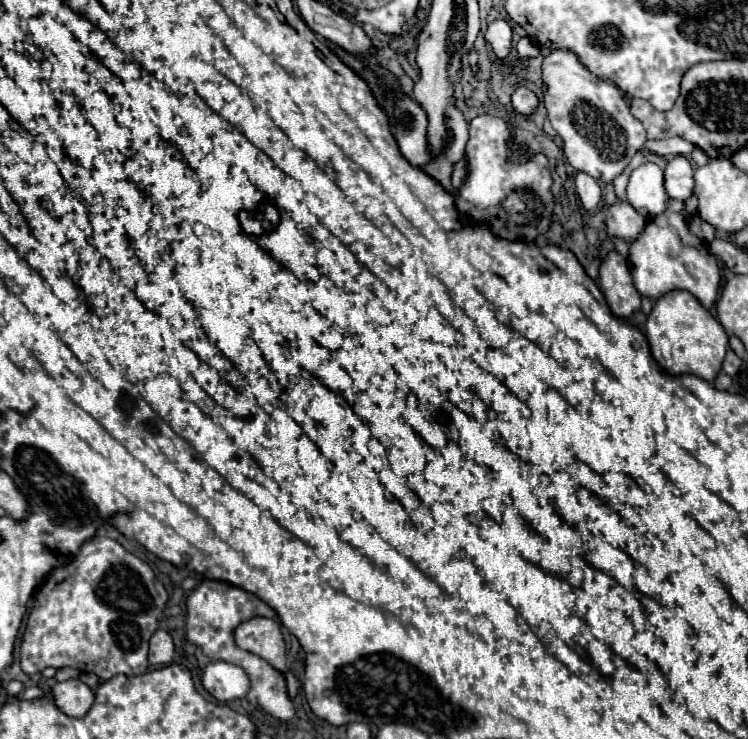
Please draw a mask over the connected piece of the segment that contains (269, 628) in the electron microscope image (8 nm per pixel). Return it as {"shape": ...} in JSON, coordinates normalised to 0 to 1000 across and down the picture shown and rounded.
{"shape":[[[336,835],[314,851],[314,873],[354,892],[373,908],[384,908],[376,846],[368,838]]]}

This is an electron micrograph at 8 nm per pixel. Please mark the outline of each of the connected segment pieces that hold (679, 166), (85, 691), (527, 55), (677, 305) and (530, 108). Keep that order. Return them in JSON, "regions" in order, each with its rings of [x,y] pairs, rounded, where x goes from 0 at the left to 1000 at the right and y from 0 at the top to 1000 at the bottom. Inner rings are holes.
{"regions":[[[[897,212],[889,226],[889,256],[897,269],[921,269],[926,264],[926,226],[918,212]]],[[[106,919],[74,924],[68,938],[74,954],[92,970],[111,970],[124,954],[124,935]]],[[[697,50],[691,58],[691,72],[697,80],[713,80],[713,77],[721,77],[721,64],[710,50]]],[[[913,391],[894,394],[873,410],[862,437],[862,451],[870,480],[892,505],[924,505],[943,516],[953,516],[964,502],[964,491],[975,470],[975,456],[964,437],[921,394]]],[[[694,115],[694,118],[686,123],[683,137],[686,147],[689,147],[691,153],[697,153],[697,156],[713,156],[713,150],[715,150],[718,142],[721,142],[718,129],[715,129],[710,120],[705,120],[702,115]]]]}

